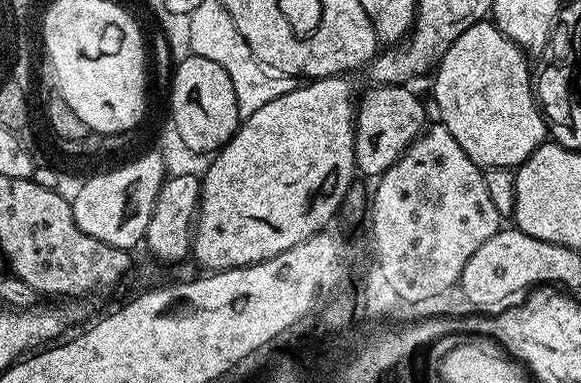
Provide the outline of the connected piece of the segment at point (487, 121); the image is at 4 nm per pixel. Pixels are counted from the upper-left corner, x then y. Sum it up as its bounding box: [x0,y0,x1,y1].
[433,21,547,169]

